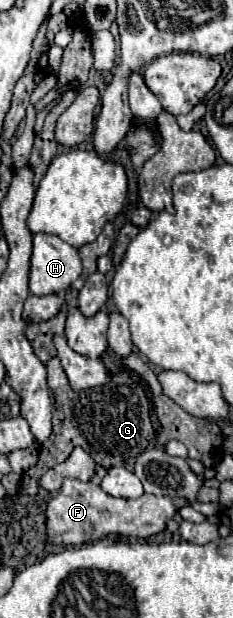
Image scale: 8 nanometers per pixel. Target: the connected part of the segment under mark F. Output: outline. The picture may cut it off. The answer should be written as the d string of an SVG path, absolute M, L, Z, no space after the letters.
M63 479L61 489L47 505L47 539L51 543L63 545L81 545L97 541L105 535L131 535L131 537L151 537L165 529L165 523L183 507L183 499L167 499L155 495L141 495L137 499L117 499L107 495L99 485L79 479Z

